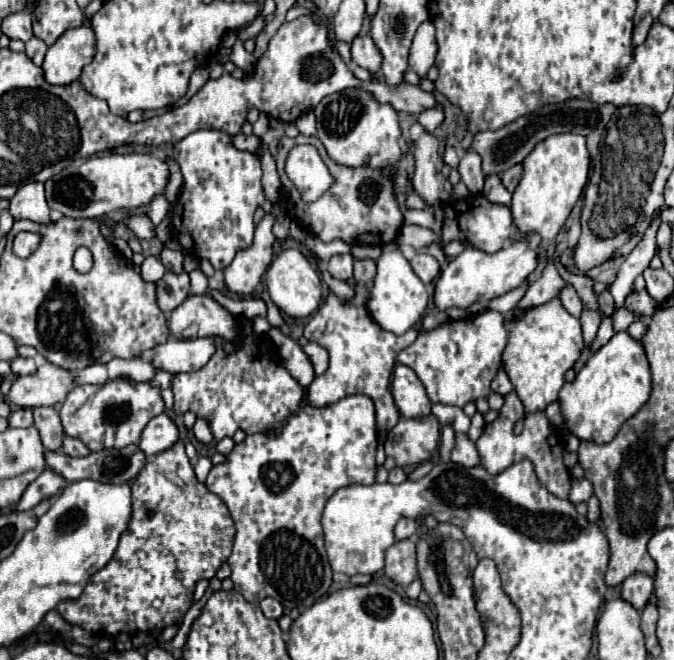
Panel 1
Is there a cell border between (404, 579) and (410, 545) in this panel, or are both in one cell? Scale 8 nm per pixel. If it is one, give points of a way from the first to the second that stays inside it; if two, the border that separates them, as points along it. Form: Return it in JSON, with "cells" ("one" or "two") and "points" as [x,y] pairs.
{"cells":"one","points":[[409,562]]}

